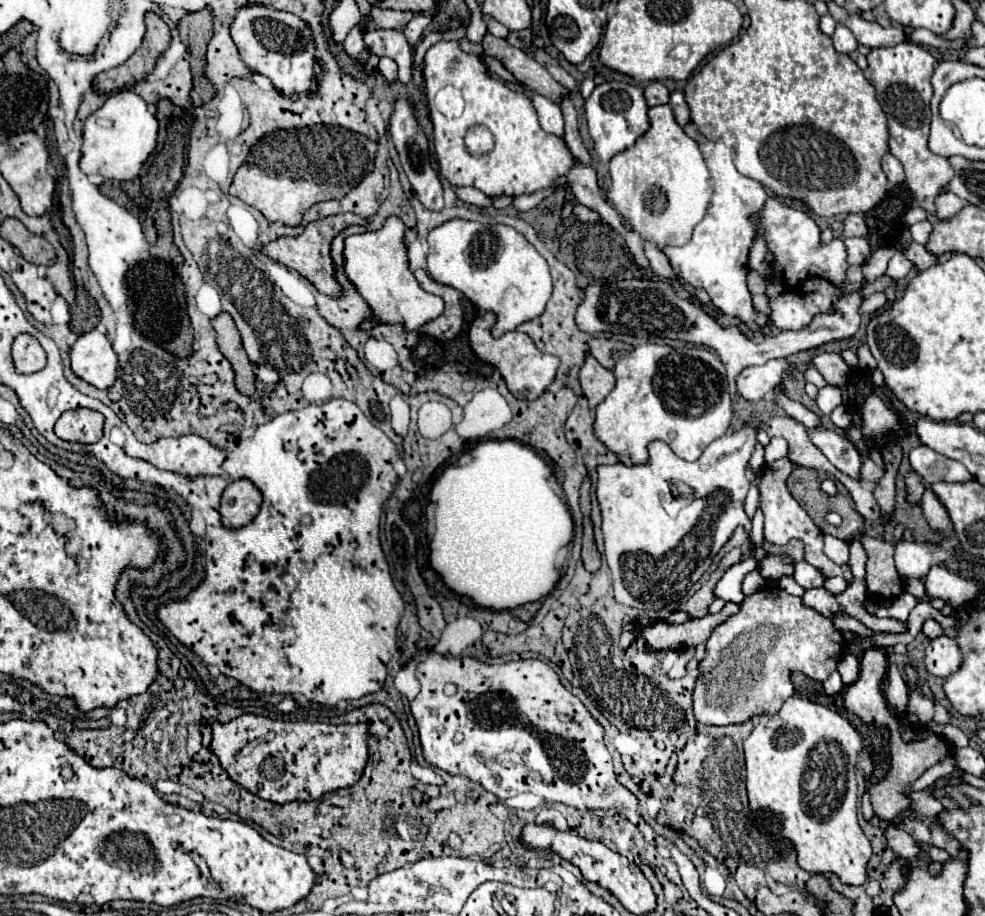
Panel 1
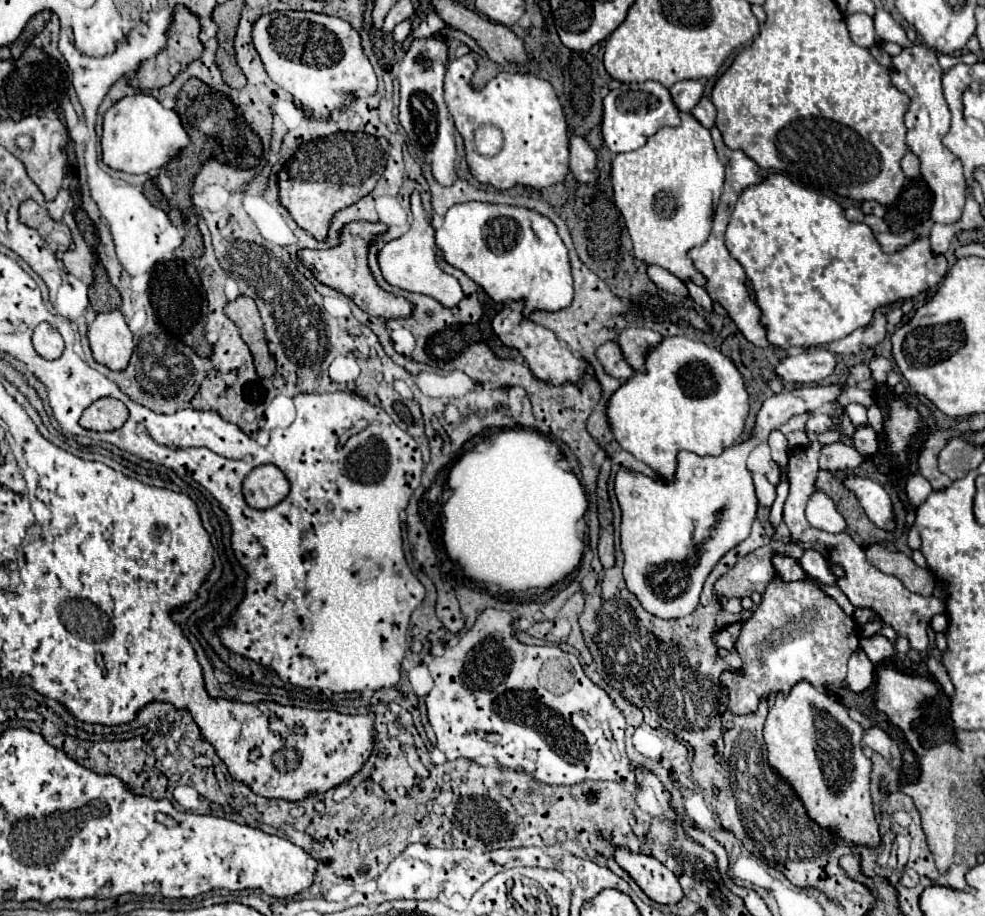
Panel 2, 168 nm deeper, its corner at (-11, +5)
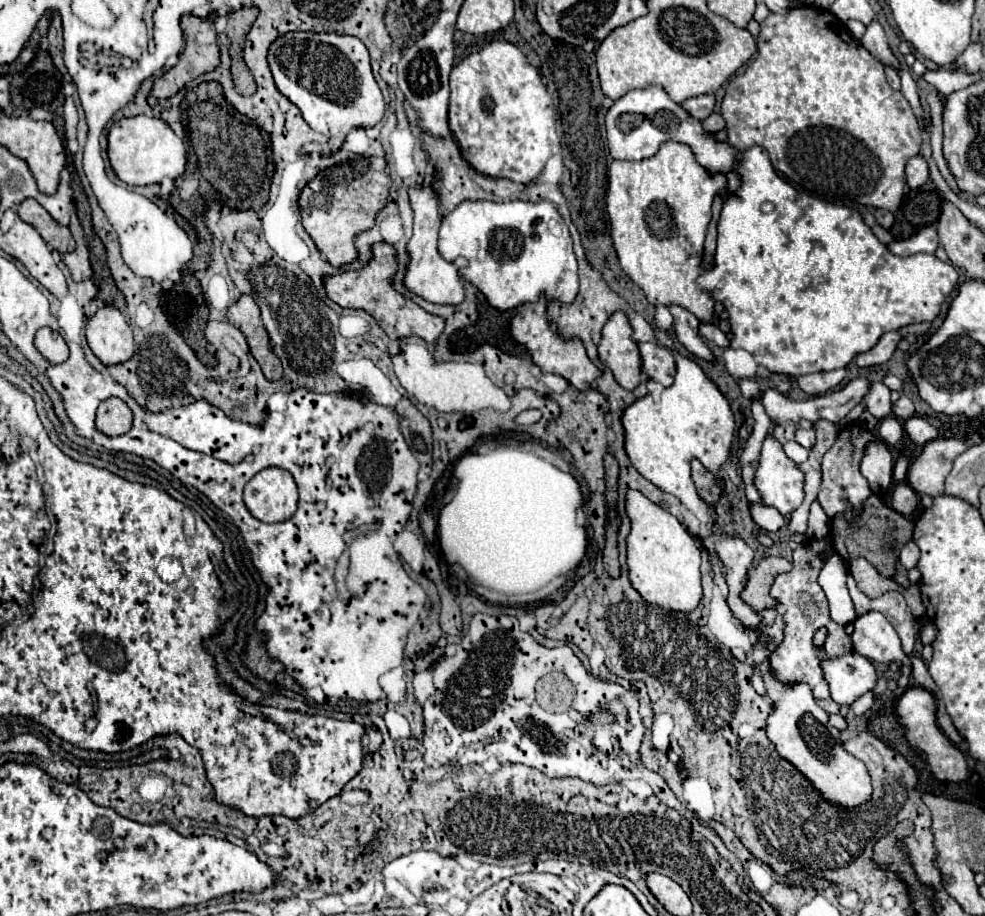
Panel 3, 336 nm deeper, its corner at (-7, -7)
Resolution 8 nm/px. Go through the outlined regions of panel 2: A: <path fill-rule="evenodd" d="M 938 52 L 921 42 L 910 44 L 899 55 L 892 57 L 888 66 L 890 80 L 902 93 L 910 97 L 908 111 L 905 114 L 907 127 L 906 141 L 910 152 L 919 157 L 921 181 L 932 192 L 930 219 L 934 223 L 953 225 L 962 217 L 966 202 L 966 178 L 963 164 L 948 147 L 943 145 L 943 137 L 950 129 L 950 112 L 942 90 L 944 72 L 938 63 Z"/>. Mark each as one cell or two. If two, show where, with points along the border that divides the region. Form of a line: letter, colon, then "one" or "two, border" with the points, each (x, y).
A: one

